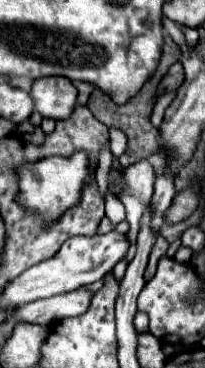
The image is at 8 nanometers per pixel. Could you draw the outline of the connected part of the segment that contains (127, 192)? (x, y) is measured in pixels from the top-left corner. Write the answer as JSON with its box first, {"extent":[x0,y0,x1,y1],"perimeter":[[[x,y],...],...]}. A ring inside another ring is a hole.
{"extent":[121,161,155,262],"perimeter":[[[137,161],[131,167],[123,169],[123,193],[121,203],[127,209],[127,221],[131,225],[127,237],[130,247],[125,259],[131,262],[136,251],[136,237],[139,231],[139,219],[143,211],[149,207],[151,195],[153,195],[153,183],[155,183],[155,169],[149,161]]]}

